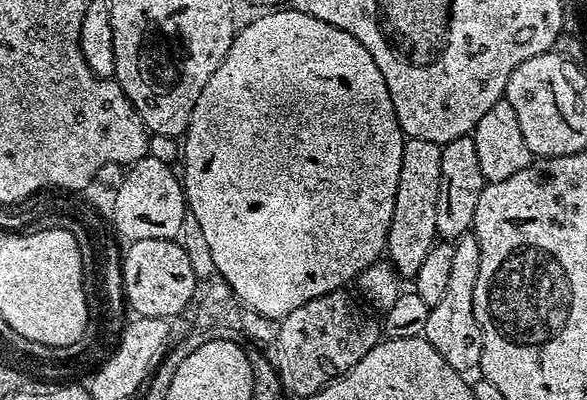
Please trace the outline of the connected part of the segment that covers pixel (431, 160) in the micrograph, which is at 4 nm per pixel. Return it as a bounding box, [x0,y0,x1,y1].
[385,138,442,278]

